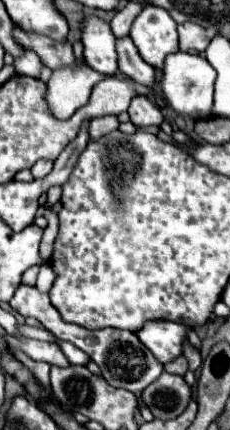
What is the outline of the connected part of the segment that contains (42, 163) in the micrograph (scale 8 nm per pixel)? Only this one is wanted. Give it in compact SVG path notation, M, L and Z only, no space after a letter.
M39 159L39 161L31 167L31 173L33 173L35 179L39 179L39 177L45 177L51 169L53 169L53 161L49 161L49 159Z

